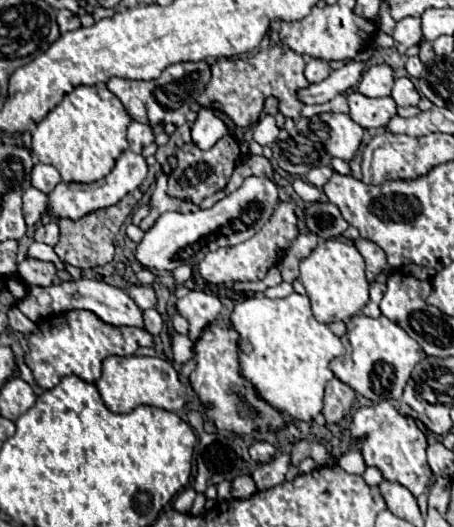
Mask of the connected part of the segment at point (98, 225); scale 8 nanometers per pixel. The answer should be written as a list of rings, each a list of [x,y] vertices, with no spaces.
[[[126,195],[116,205],[98,209],[94,213],[88,213],[88,215],[84,215],[78,221],[60,219],[58,221],[58,227],[60,227],[60,243],[54,247],[54,251],[58,253],[58,257],[64,263],[74,265],[78,269],[94,269],[94,267],[102,267],[102,265],[110,263],[114,259],[114,237],[120,231],[120,227],[126,221],[126,217],[132,213],[132,209],[134,209],[136,203],[138,201],[134,199],[134,195]]]

